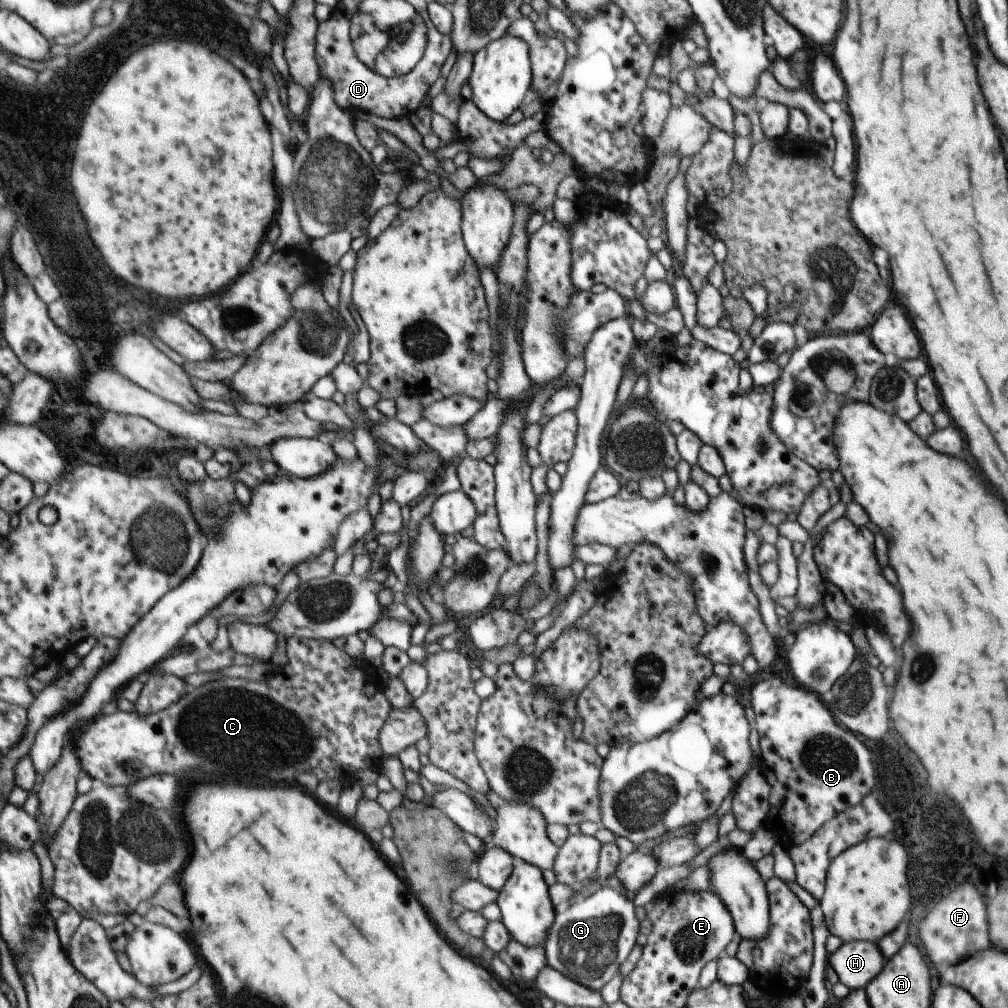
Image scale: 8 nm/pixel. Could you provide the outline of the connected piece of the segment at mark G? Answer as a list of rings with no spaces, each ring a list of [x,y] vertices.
[[[607,883],[601,884],[591,896],[555,910],[554,925],[542,946],[546,964],[565,978],[599,991],[617,974],[619,964],[635,946],[637,930],[639,922],[633,914],[633,904],[623,894],[607,888]]]

